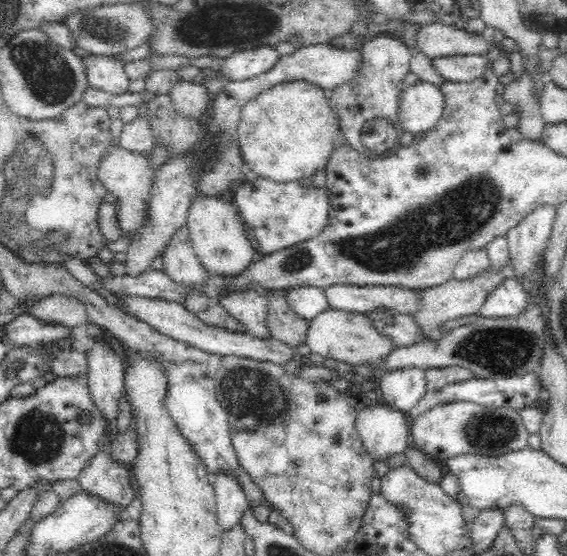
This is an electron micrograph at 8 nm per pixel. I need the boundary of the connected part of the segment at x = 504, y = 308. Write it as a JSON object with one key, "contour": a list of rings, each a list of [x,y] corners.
{"contour":[[[506,279],[488,295],[478,315],[488,318],[514,318],[526,310],[528,303],[527,293],[524,292],[518,279]]]}

